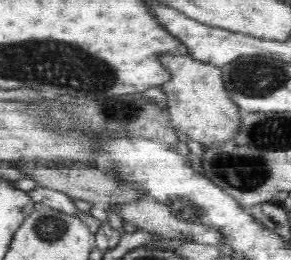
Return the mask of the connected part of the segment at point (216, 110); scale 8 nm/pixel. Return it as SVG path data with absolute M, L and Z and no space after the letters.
M161 52L156 55L156 59L170 75L167 83L160 87L168 97L168 113L172 127L184 133L189 141L198 142L203 147L223 144L233 139L241 125L241 110L232 103L225 89L221 68L182 53Z

